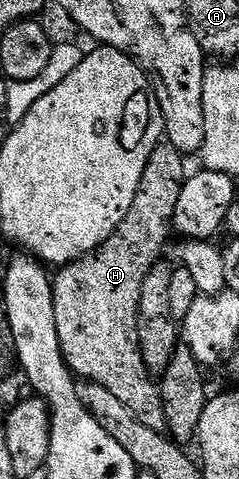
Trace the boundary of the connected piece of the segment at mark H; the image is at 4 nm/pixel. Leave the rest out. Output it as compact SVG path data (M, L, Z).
M161 141L152 152L148 164L144 168L144 176L140 180L140 188L136 192L136 200L128 212L128 216L118 225L118 230L107 242L63 266L53 275L54 307L56 308L56 333L60 336L60 348L68 368L79 379L95 382L102 388L108 388L140 424L159 432L166 430L164 416L164 400L155 375L147 370L144 356L140 352L138 339L138 309L140 308L140 288L144 288L144 276L163 257L162 249L166 241L172 238L176 200L180 200L180 188L186 182L188 169L187 159L171 142Z

